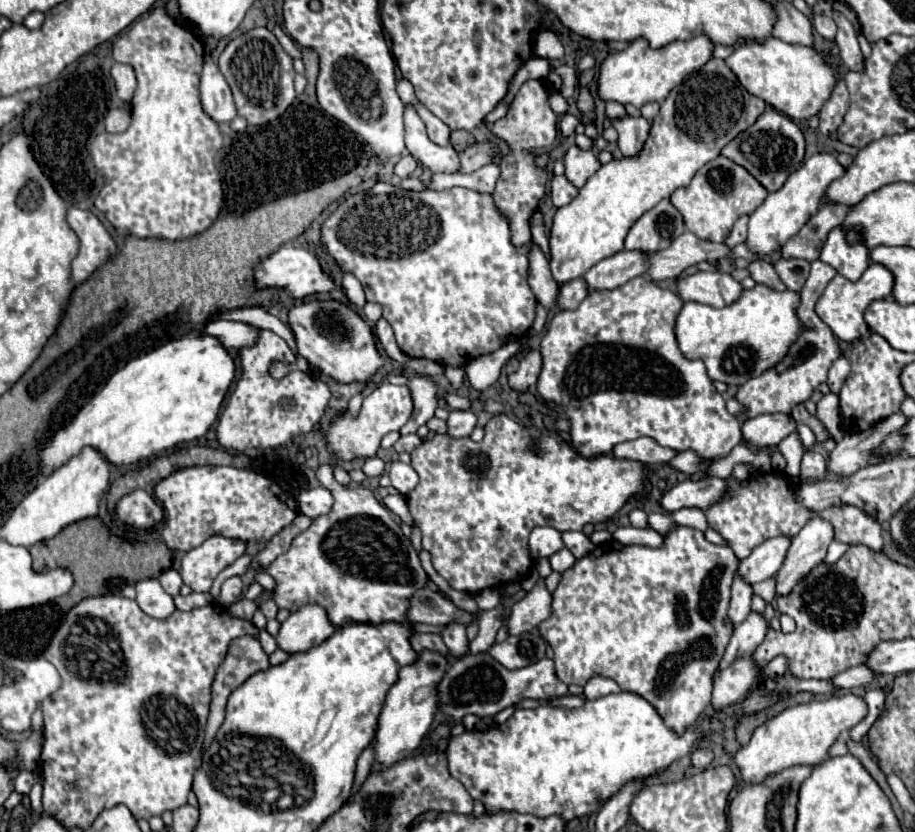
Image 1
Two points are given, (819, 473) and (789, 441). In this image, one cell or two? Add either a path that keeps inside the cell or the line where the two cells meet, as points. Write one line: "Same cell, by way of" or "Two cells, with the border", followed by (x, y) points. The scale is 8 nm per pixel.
Two cells, with the border (799, 477), (801, 472), (801, 459), (803, 456), (804, 449)

